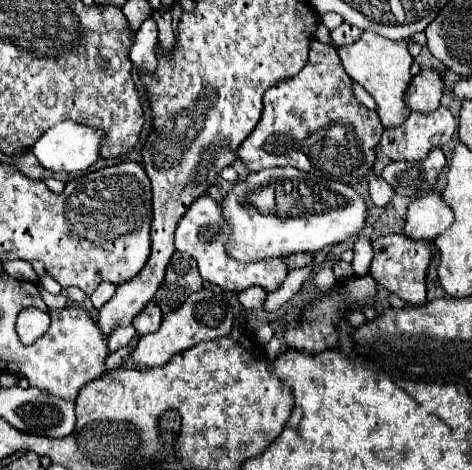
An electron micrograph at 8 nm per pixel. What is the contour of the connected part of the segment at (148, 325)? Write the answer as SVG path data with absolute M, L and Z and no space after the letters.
M149 303L135 319L133 319L133 327L139 335L147 335L147 333L153 333L159 329L159 323L161 323L163 315L161 315L161 309L155 305L155 303Z

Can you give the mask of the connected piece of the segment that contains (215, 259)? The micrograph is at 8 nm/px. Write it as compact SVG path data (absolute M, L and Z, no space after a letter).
M203 195L203 197L199 197L199 201L195 201L187 209L183 219L179 221L177 231L175 231L175 247L179 251L191 255L197 261L197 267L199 267L203 281L217 285L225 291L243 291L243 289L253 287L253 285L259 285L267 293L273 293L275 289L279 289L283 285L287 273L289 273L285 257L255 261L255 263L235 261L225 251L225 243L227 243L229 235L231 235L231 229L229 229L227 221L223 219L223 209L221 209L219 201L215 201L209 195Z

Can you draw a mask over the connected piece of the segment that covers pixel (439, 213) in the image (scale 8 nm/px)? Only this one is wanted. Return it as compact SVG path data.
M427 193L409 205L403 235L415 241L435 241L453 223L453 211L437 193Z

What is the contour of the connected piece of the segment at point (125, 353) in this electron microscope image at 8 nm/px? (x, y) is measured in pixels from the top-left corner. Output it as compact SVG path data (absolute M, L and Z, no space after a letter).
M136 334L130 341L129 345L127 345L127 347L121 348L115 353L111 353L105 361L106 368L116 369L122 366L125 360L129 357L129 354L133 350L133 347L135 347L137 344L139 337L140 336Z

